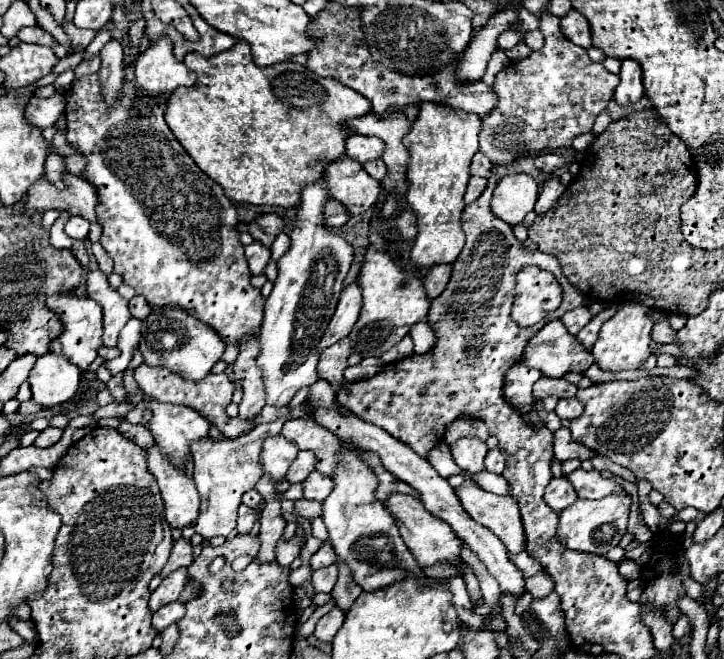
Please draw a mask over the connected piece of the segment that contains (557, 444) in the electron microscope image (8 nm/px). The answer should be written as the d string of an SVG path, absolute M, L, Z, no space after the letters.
M558 429L558 431L554 431L554 459L566 461L566 459L574 459L576 457L576 459L584 461L584 459L590 459L592 455L594 453L588 447L576 443L570 437L570 429Z

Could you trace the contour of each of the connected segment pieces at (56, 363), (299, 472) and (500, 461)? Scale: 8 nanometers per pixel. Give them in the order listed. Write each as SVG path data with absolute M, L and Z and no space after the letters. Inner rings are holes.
M46 353L46 355L38 357L36 365L32 367L28 383L32 387L32 401L38 403L40 409L52 409L56 405L66 403L76 393L76 389L80 385L80 371L70 359L64 359L64 355Z
M300 451L296 457L296 463L288 469L288 481L290 483L300 483L304 475L308 475L314 469L314 457L310 451Z
M498 449L488 451L484 463L486 463L486 469L488 469L490 473L502 475L502 471L504 471L504 455L502 455L502 451L498 451Z

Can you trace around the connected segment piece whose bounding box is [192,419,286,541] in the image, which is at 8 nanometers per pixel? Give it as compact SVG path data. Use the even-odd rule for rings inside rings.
M278 419L274 423L256 425L248 435L240 439L202 439L192 443L192 457L194 457L194 483L200 493L200 515L192 523L194 531L202 535L202 539L212 539L216 535L228 537L236 527L236 513L242 503L242 495L256 487L260 475L260 467L256 467L256 455L260 453L260 439L264 435L280 433L286 419Z

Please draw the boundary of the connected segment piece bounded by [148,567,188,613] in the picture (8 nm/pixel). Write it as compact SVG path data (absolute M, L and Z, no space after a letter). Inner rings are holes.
M182 567L180 571L174 571L168 579L164 579L160 583L160 587L150 595L150 601L148 601L148 607L152 613L156 613L160 607L168 605L168 603L174 603L178 601L184 585L188 581L188 571L186 567Z

